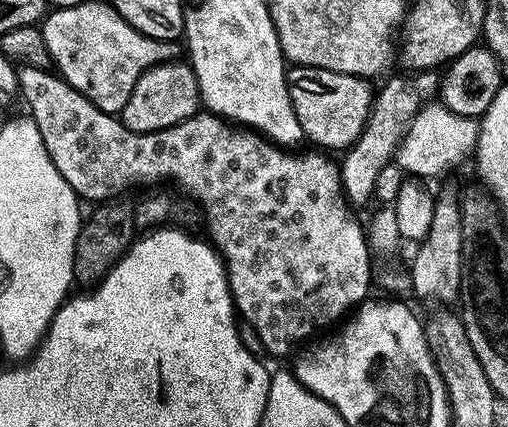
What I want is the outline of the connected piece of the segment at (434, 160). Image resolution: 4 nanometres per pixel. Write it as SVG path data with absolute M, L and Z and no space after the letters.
M441 103L423 106L394 155L395 163L406 174L417 179L439 177L457 166L465 156L478 148L480 126L474 118L455 115Z

